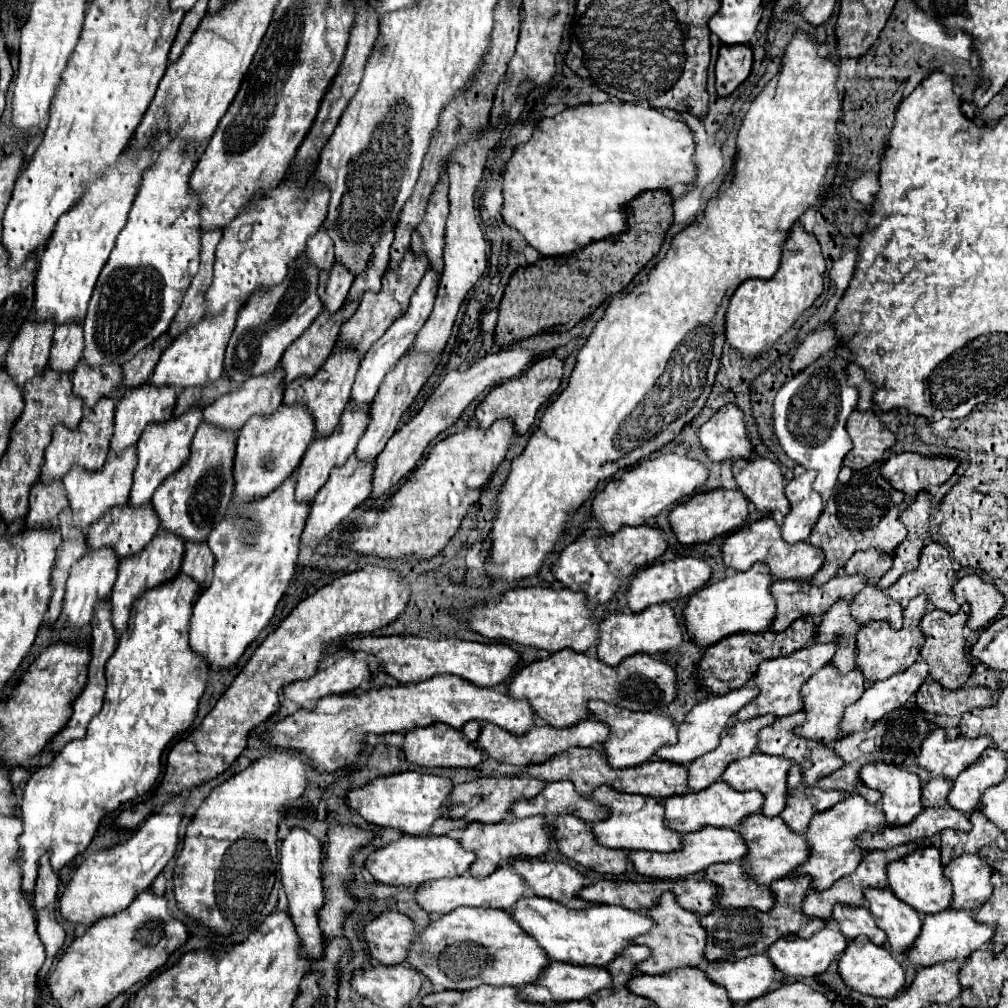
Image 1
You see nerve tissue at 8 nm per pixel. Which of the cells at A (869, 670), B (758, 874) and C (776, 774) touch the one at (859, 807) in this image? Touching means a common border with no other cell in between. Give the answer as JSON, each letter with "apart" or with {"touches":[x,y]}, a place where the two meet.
{"A":"apart","B":{"touches":[807,855]},"C":"apart"}

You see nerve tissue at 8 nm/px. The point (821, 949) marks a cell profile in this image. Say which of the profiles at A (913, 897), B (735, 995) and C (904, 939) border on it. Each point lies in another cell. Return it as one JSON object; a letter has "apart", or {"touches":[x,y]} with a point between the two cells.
{"A":"apart","B":{"touches":[770,960]},"C":"apart"}

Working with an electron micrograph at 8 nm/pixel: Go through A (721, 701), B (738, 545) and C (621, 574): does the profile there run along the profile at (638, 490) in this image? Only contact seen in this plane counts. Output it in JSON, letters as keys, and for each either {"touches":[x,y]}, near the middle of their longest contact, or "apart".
{"A":"apart","B":"apart","C":{"touches":[621,527]}}

